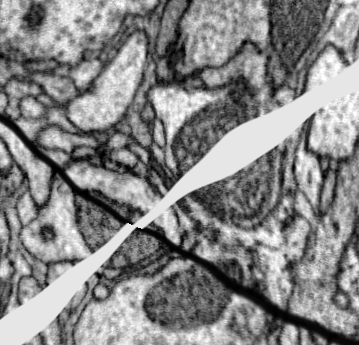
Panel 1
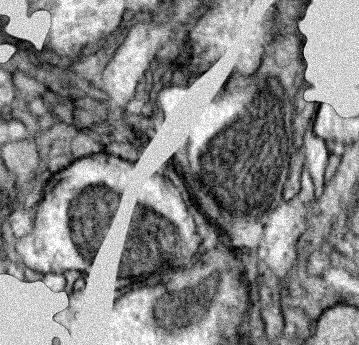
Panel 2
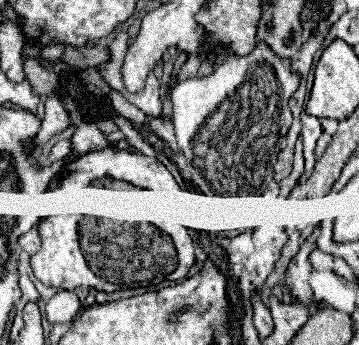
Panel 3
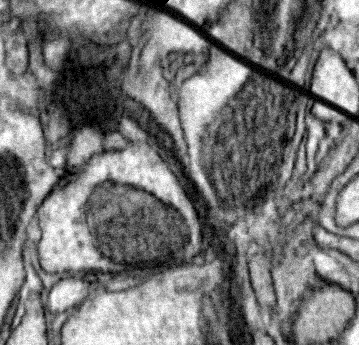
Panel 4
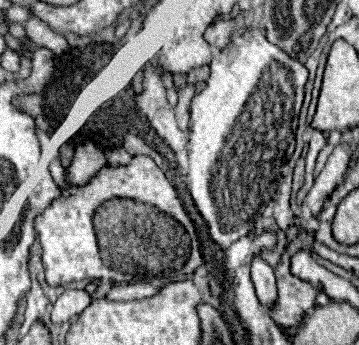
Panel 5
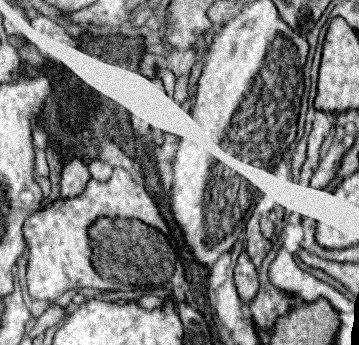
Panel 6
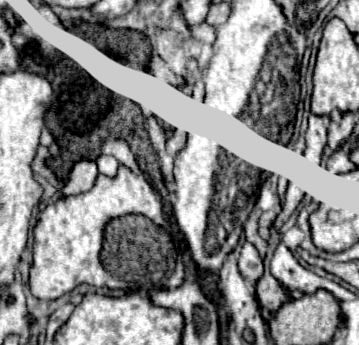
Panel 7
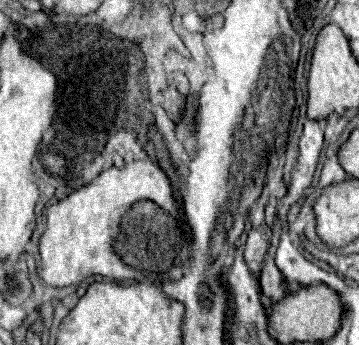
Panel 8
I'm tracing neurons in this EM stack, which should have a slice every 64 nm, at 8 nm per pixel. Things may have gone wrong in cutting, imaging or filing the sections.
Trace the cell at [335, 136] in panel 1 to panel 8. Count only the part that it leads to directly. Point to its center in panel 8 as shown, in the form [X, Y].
[335, 83]

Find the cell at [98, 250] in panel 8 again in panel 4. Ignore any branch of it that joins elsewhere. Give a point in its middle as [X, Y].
[66, 245]

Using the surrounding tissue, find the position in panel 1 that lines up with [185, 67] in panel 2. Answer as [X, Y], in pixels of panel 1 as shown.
[178, 65]

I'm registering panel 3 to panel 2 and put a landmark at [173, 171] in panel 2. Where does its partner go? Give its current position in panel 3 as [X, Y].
[165, 158]

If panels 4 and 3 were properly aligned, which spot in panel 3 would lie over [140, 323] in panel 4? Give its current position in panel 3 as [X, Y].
[135, 342]

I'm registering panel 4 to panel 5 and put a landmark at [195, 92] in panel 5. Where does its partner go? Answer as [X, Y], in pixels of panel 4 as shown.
[194, 71]

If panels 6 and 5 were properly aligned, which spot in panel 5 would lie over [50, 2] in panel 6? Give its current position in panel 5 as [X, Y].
[42, 1]

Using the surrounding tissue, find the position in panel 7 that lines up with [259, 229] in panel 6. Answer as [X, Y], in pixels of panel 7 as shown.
[259, 230]

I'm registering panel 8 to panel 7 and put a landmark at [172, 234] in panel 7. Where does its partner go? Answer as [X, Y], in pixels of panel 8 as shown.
[180, 220]

